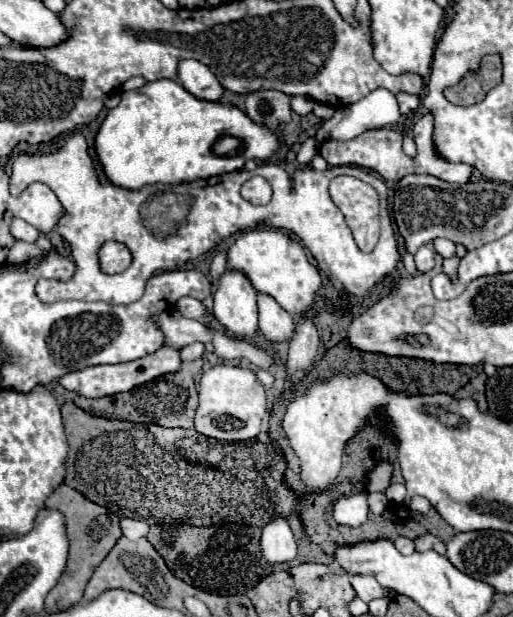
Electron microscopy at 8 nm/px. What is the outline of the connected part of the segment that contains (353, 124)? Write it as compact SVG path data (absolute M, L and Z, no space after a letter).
M378 88L354 104L336 108L334 118L326 120L318 132L316 140L352 140L366 130L386 128L400 120L400 110L396 96L386 88Z

